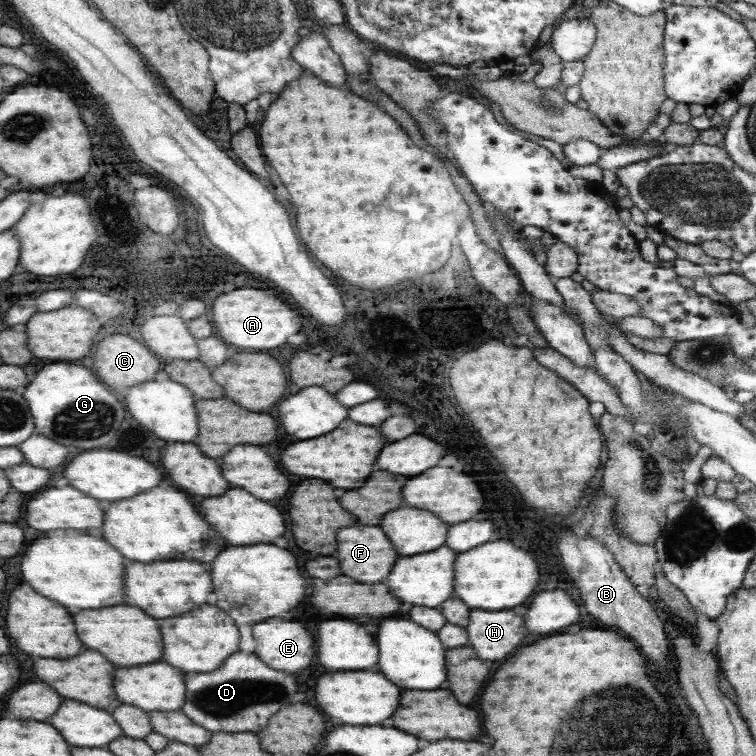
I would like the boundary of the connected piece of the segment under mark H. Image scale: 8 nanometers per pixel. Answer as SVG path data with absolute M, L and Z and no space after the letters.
M471 609L470 624L466 626L468 630L468 638L470 638L468 646L472 646L474 650L480 650L480 658L484 660L502 660L506 656L510 656L526 638L526 628L524 628L524 616L512 612L512 610L500 610L500 612L490 612L490 610Z

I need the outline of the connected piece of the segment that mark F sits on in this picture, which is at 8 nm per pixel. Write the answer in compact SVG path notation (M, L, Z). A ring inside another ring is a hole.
M356 523L354 526L346 526L341 528L337 532L337 543L339 544L339 550L337 550L336 558L340 560L340 568L342 574L350 576L350 578L356 578L356 582L368 582L368 584L378 584L378 582L384 582L398 558L399 552L393 542L390 542L390 537L385 533L385 530L376 526L362 526Z

